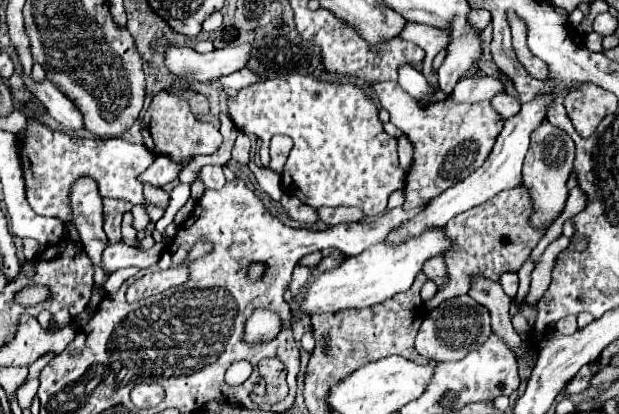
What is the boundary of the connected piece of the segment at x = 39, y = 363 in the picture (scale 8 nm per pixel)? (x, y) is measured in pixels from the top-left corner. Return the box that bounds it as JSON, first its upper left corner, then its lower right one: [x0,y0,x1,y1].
[26,352,56,380]

